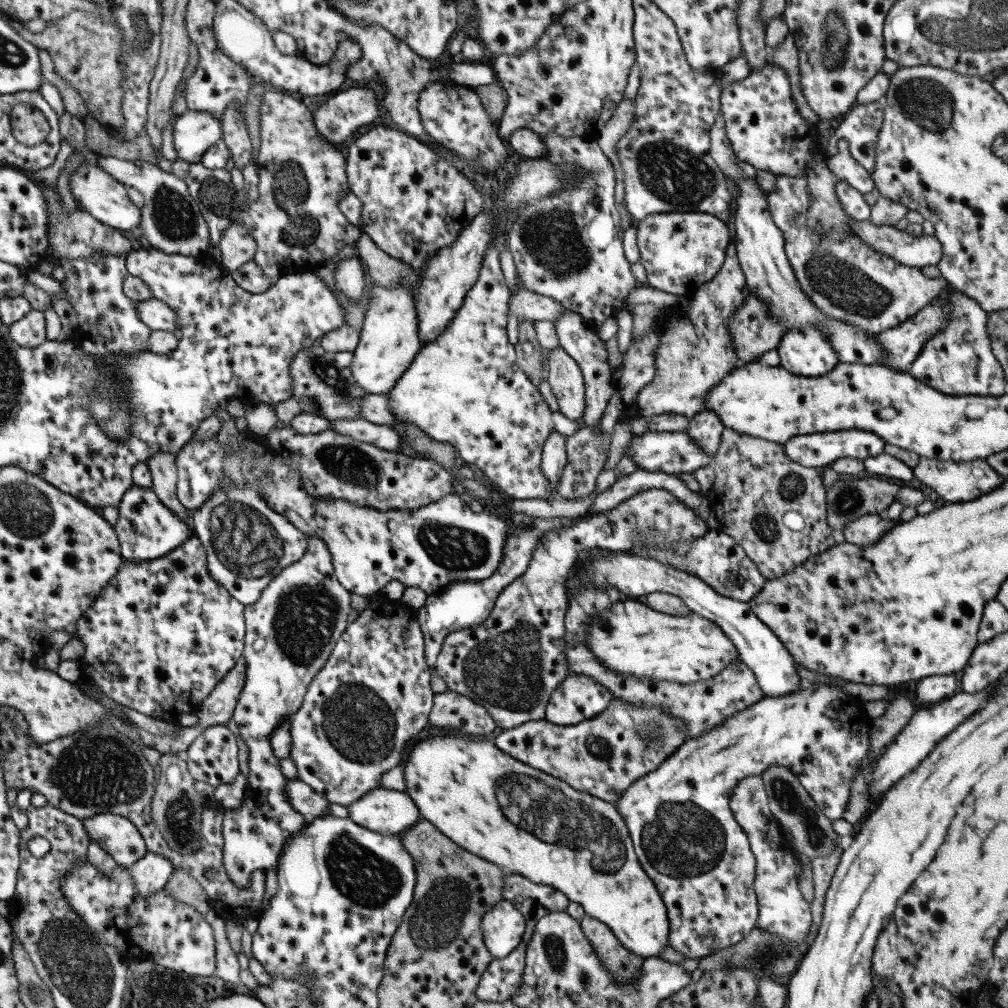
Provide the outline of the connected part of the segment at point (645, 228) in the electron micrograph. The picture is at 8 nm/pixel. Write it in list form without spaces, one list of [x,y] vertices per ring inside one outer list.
[[[705,212],[653,213],[634,226],[647,286],[686,298],[717,274],[731,240],[727,226]]]

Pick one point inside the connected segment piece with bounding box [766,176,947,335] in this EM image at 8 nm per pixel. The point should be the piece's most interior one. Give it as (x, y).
(848, 280)

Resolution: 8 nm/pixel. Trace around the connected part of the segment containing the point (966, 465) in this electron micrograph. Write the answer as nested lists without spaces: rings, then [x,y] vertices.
[[[919,457],[917,464],[912,468],[914,478],[921,484],[929,486],[935,494],[943,499],[944,503],[968,502],[977,499],[981,495],[989,493],[1003,482],[1004,477],[995,473],[985,459],[973,459],[969,461],[942,461],[935,458]]]

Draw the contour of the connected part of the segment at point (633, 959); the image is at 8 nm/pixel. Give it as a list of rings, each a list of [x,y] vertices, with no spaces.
[[[589,916],[580,920],[581,932],[591,944],[595,956],[615,985],[633,985],[641,975],[641,956],[629,952],[619,944],[616,936],[603,924]]]

